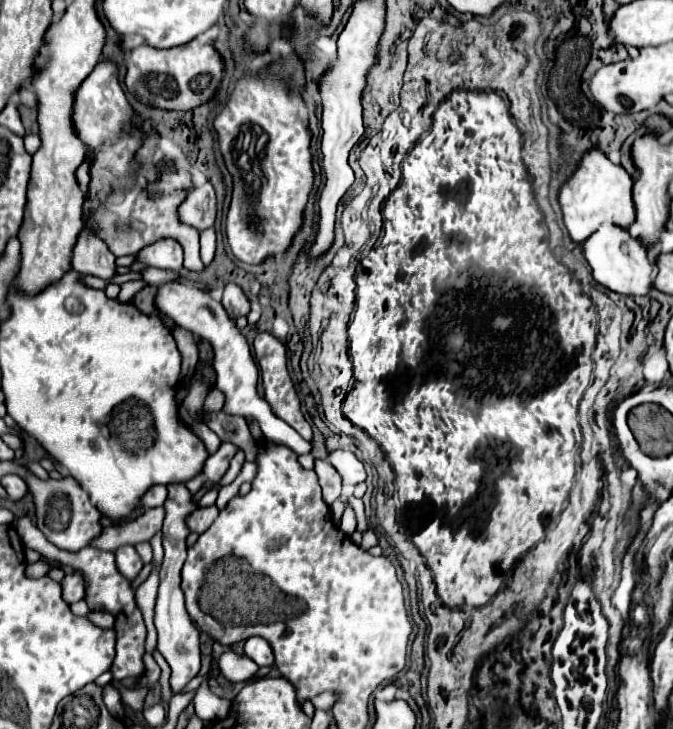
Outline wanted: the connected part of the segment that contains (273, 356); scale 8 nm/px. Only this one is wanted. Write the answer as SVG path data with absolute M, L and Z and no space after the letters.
M260 332L256 338L254 338L254 352L256 352L256 360L258 360L258 366L260 366L260 374L262 374L262 386L264 386L264 398L266 402L272 406L272 412L282 418L284 422L288 422L304 440L312 442L312 428L310 424L306 422L302 410L300 410L300 398L296 394L296 388L294 388L294 382L290 378L290 372L288 372L288 356L286 356L286 346L276 338L272 336L270 332Z

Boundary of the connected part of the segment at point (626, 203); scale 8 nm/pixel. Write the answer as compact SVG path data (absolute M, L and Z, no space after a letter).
M590 150L584 154L578 170L560 190L560 204L564 212L564 224L572 240L582 242L600 222L612 222L620 228L626 228L634 222L634 204L632 204L632 176L622 168L612 164L600 150Z

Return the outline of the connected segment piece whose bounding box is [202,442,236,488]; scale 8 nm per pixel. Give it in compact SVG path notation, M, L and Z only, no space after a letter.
M222 442L220 448L212 456L208 456L208 460L204 462L204 470L202 470L204 484L210 482L212 488L220 488L220 480L226 474L228 460L234 456L234 452L236 452L236 446L234 444Z

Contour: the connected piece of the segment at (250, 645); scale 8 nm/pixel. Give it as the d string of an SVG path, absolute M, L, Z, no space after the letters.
M252 636L246 640L244 644L246 656L250 656L258 666L272 666L274 664L274 652L268 644L268 640L260 638L260 636Z

